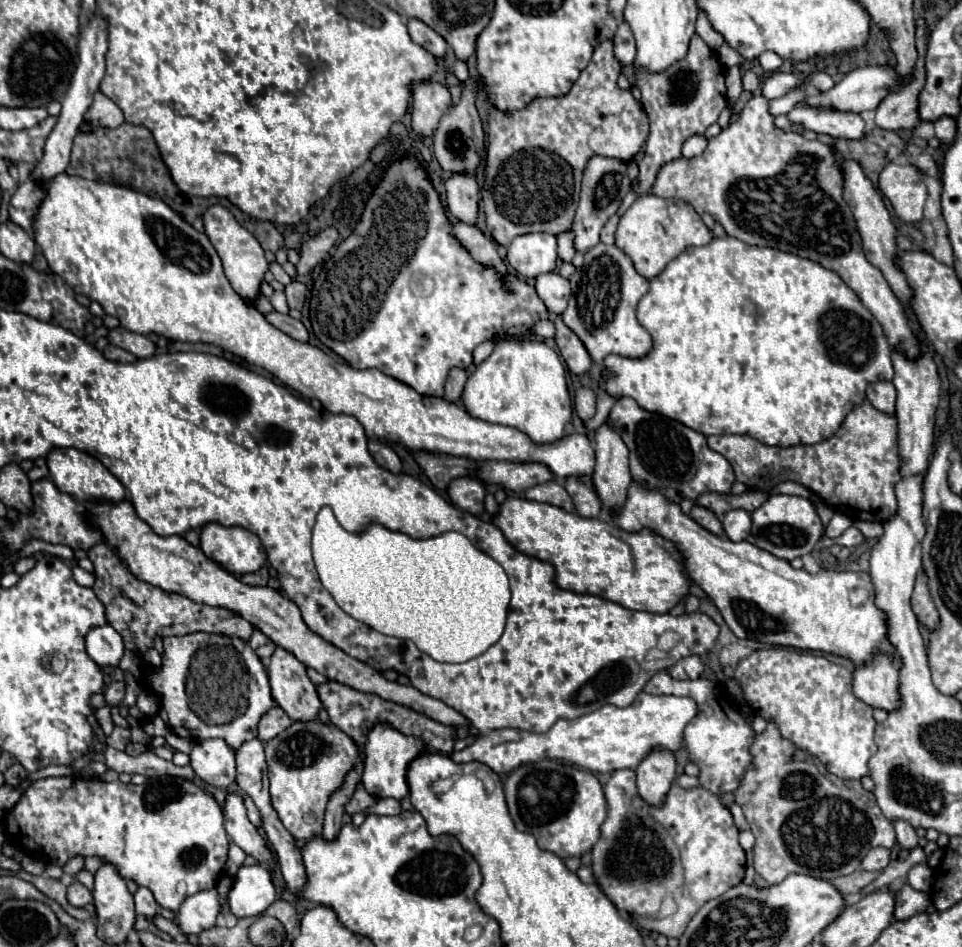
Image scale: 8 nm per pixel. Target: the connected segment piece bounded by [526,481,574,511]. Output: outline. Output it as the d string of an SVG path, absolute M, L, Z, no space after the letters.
M546 481L542 485L534 485L526 491L526 499L532 501L542 501L542 503L550 503L556 507L562 507L566 511L574 511L572 499L566 493L566 489L558 483L558 481Z

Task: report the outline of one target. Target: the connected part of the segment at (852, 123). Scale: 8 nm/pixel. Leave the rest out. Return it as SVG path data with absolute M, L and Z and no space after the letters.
M798 105L792 111L788 111L786 117L788 117L790 123L802 125L804 131L826 133L834 139L856 141L856 139L864 139L864 135L866 135L866 123L856 113L812 109L812 107Z

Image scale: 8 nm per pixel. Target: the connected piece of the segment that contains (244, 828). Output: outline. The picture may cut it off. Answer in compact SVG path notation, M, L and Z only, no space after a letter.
M226 791L226 803L224 803L224 815L226 815L226 831L230 839L242 847L248 855L258 859L260 863L266 863L270 869L274 865L272 853L266 847L266 841L258 833L258 829L248 821L244 797L240 793Z

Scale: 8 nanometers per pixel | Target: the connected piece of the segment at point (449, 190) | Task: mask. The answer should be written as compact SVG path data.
M450 175L450 179L446 181L446 201L450 213L458 221L466 225L476 225L478 199L480 199L480 189L472 177Z

